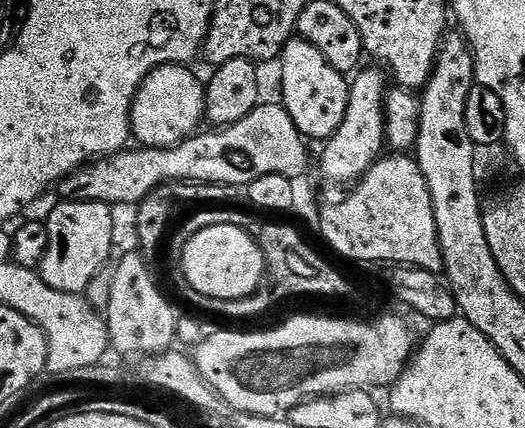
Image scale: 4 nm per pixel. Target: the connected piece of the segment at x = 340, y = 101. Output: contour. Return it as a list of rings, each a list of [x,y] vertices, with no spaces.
[[[293,39],[287,41],[280,52],[280,93],[284,110],[290,115],[294,127],[309,142],[323,143],[342,127],[342,119],[346,115],[349,82],[345,74],[334,71],[326,59],[322,59],[322,51],[308,41]]]

